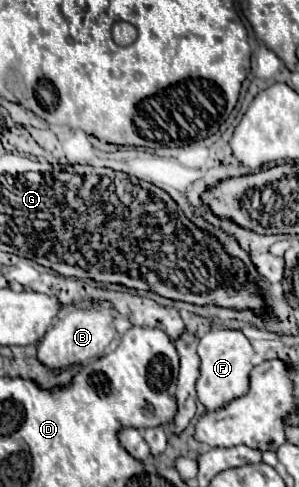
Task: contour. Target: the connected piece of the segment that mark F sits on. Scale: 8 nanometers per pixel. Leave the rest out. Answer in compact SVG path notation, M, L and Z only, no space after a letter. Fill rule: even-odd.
M220 329L210 331L198 341L198 355L200 355L200 379L196 383L198 401L206 407L206 411L218 411L226 407L230 401L248 393L248 379L252 371L252 357L254 349L250 341L236 329Z

